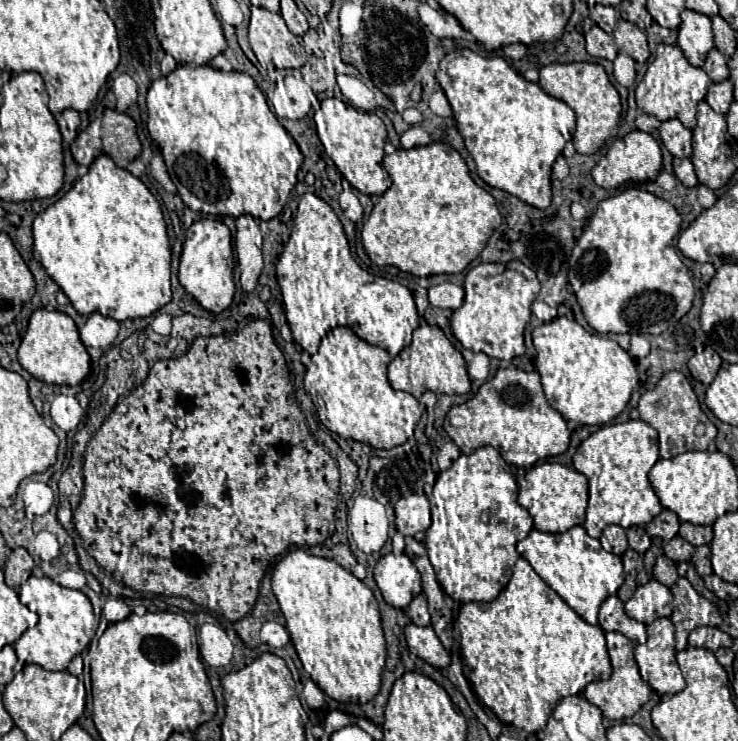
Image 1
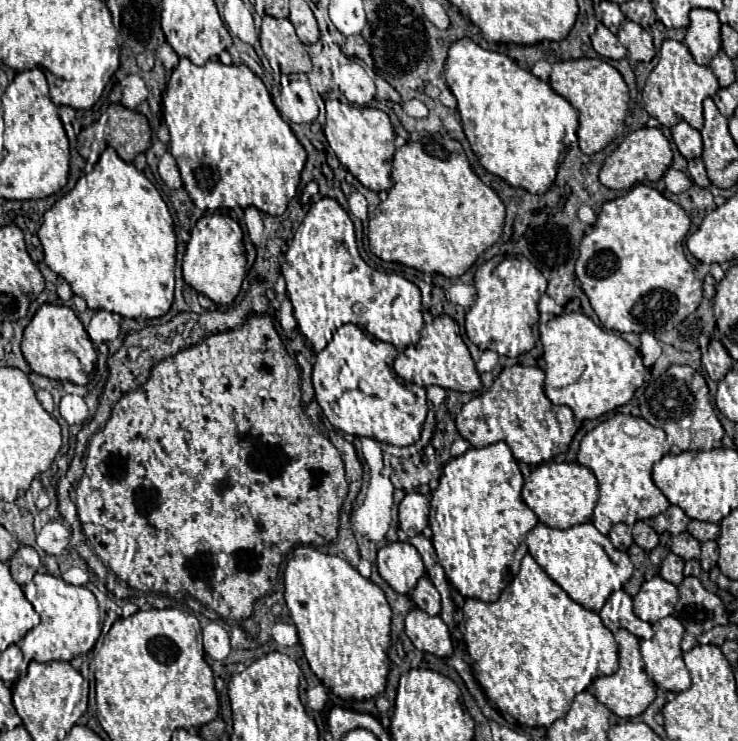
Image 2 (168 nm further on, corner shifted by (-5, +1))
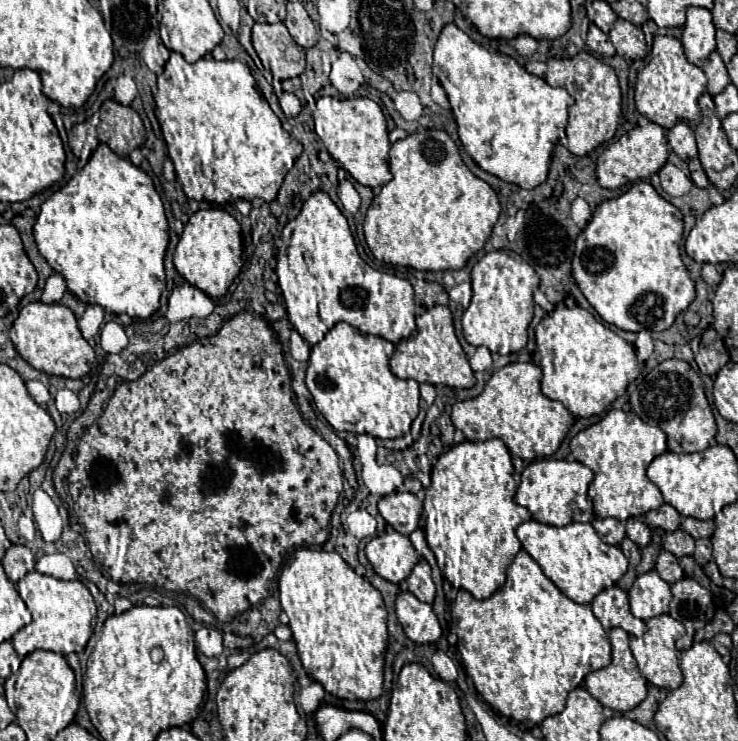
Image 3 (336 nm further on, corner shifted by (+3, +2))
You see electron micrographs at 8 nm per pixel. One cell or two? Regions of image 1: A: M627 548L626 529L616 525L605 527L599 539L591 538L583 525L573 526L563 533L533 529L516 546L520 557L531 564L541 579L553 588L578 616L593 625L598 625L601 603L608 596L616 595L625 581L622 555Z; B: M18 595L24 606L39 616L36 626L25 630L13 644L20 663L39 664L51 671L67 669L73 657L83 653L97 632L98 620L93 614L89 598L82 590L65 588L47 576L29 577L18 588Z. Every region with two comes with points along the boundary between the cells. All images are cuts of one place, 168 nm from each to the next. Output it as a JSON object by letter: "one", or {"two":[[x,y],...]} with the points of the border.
{"A":{"two":[[598,539],[600,545],[605,550],[621,557]]},"B":"one"}

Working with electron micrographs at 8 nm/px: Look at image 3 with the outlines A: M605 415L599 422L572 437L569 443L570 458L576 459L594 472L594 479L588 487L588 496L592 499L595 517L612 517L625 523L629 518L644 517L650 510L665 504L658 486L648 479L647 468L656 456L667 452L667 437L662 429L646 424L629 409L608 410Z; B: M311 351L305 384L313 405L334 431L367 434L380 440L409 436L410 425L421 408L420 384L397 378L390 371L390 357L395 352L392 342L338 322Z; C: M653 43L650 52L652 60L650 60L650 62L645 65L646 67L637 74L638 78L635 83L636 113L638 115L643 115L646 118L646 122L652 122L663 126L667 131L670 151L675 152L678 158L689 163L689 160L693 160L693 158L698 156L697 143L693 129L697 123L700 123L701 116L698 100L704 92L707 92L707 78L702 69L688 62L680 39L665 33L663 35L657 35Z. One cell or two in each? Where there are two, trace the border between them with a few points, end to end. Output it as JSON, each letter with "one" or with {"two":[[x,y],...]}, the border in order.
{"A":"one","B":"one","C":{"two":[[693,126],[685,121],[677,121],[666,130]]}}

